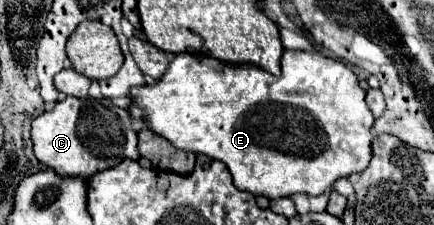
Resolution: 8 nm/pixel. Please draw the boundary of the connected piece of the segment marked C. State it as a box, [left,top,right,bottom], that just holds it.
[32,98,140,176]

